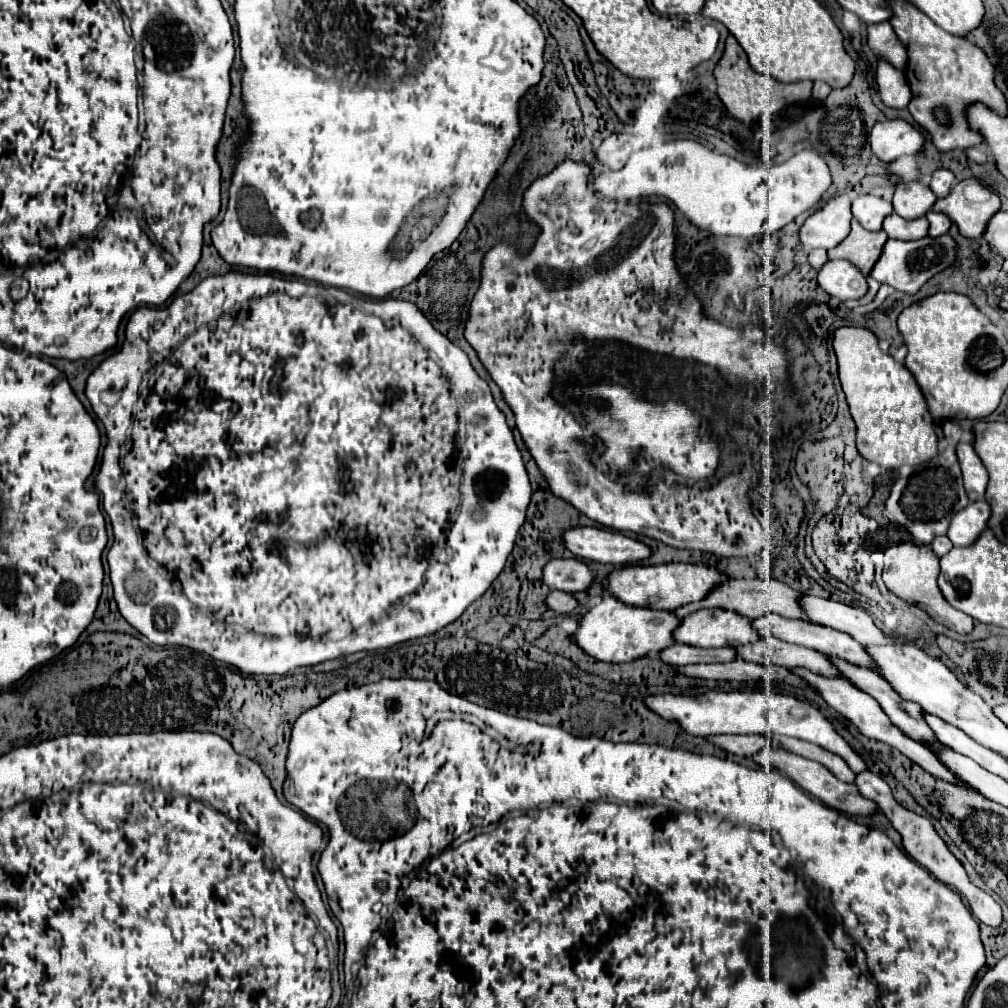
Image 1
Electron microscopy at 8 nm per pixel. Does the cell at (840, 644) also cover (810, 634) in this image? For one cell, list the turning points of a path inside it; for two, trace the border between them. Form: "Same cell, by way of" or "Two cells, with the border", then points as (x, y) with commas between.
Same cell, by way of (825, 639)

